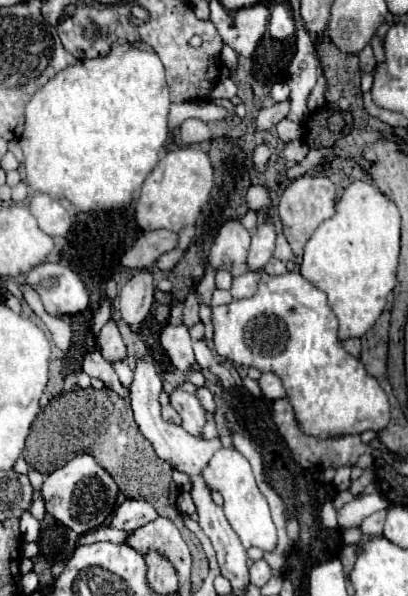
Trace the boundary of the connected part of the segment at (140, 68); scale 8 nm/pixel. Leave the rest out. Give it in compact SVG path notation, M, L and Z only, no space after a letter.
M115 41L115 45L111 45L109 53L105 57L95 57L95 59L83 59L75 65L65 67L63 71L59 71L51 81L47 81L35 95L33 99L27 103L25 109L25 131L19 139L23 155L25 155L25 173L27 173L27 183L31 189L41 191L51 195L53 199L67 199L71 201L71 205L75 205L79 211L99 211L99 209L121 209L127 203L131 203L131 199L135 197L135 193L141 189L145 177L151 173L151 169L157 165L159 161L159 151L163 149L167 135L169 135L169 87L165 81L165 69L163 63L159 61L159 57L155 53L147 53L141 51L137 47L133 47L129 41Z

